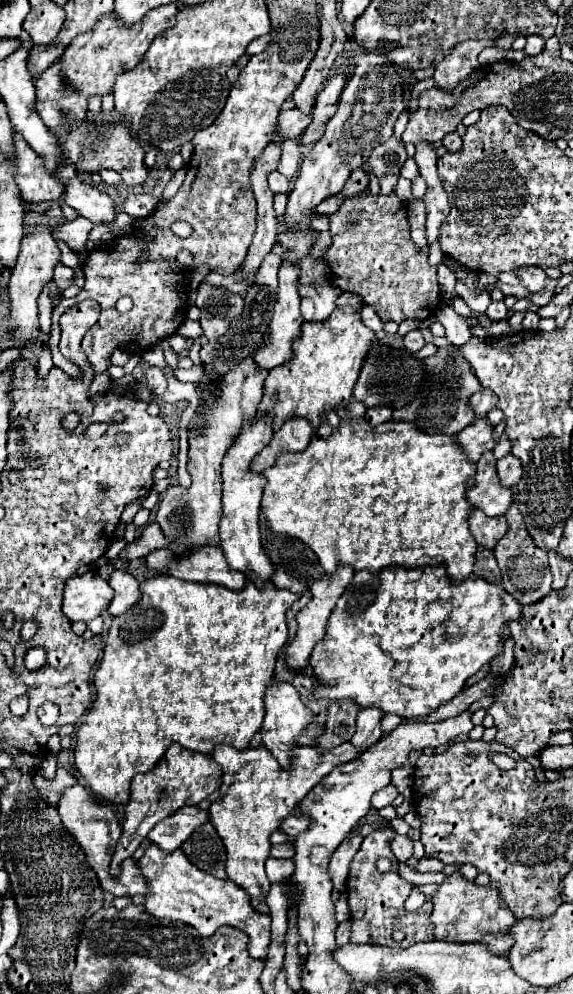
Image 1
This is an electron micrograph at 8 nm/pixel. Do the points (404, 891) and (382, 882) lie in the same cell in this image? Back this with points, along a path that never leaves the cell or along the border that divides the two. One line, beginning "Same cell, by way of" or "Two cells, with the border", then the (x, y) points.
Same cell, by way of (399, 882)

